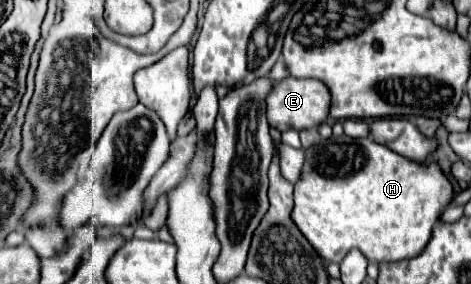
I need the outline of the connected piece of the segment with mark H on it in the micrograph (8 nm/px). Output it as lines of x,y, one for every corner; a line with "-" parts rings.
348,135
330,137
310,149
304,149
306,161
302,179
294,185
292,219
318,255
326,261
340,263
350,249
360,249
370,263
404,261
420,255
432,237
432,227
440,221
442,211
454,201
454,187
436,161
412,163
370,137
352,139

